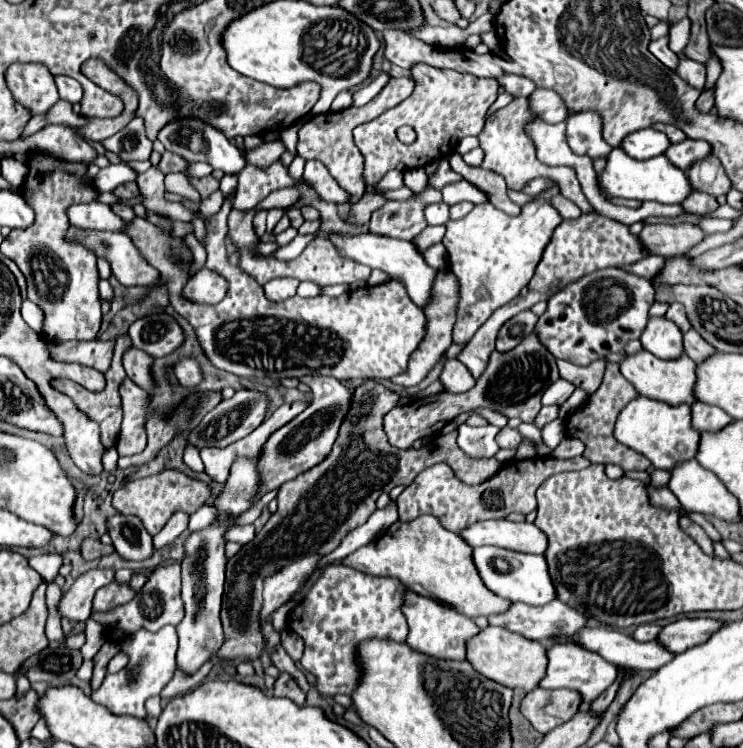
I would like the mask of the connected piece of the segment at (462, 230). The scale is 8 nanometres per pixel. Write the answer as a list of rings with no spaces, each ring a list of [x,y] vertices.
[[[557,186],[541,196],[535,196],[531,204],[523,208],[519,216],[511,217],[489,202],[477,204],[465,218],[445,222],[443,244],[449,252],[449,268],[459,280],[461,300],[457,310],[457,324],[453,328],[453,342],[469,342],[471,336],[485,324],[485,320],[509,300],[513,300],[521,288],[529,284],[535,268],[549,244],[555,228],[561,224],[559,212],[553,212],[549,196],[557,194]]]

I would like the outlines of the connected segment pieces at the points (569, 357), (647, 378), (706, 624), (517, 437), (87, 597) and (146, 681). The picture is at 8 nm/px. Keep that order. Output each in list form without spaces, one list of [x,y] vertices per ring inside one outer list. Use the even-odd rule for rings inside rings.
[[[603,268],[553,294],[535,332],[555,358],[589,366],[611,352],[621,352],[629,340],[639,338],[653,302],[655,288],[649,280],[619,268]]]
[[[639,350],[637,354],[627,354],[619,362],[621,374],[635,386],[641,396],[649,396],[653,400],[661,400],[667,404],[693,404],[693,384],[695,384],[695,364],[687,356],[679,356],[675,360],[661,360],[647,350]]]
[[[683,618],[683,620],[675,620],[673,624],[667,624],[665,628],[661,628],[657,642],[673,652],[673,654],[681,654],[687,648],[693,648],[697,644],[703,644],[709,640],[709,636],[721,628],[723,624],[717,620],[709,620],[709,618]]]
[[[509,426],[501,428],[501,432],[497,434],[497,444],[501,448],[517,448],[521,444],[521,440],[523,440],[523,436],[519,434],[519,430],[513,430]]]
[[[93,568],[87,570],[85,574],[81,574],[73,586],[69,588],[67,594],[63,594],[61,602],[59,602],[59,610],[61,616],[67,616],[69,620],[85,620],[91,614],[91,604],[93,604],[93,596],[95,592],[109,584],[115,576],[115,570],[111,568]]]
[[[165,626],[159,632],[135,632],[133,636],[125,638],[121,642],[121,650],[129,654],[129,664],[117,674],[107,674],[99,690],[91,694],[91,700],[105,706],[109,712],[117,716],[135,716],[149,724],[153,730],[157,724],[157,718],[151,718],[145,710],[145,700],[159,694],[161,688],[173,678],[175,674],[175,652],[177,652],[177,630],[175,626]]]

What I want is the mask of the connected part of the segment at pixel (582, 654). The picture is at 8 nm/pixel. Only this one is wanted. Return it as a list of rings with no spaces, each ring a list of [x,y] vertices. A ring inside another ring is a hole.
[[[565,644],[565,646],[551,646],[547,650],[547,674],[539,682],[539,688],[571,688],[581,692],[585,702],[593,702],[607,686],[613,684],[617,678],[617,666],[609,664],[607,660],[601,660],[601,656],[595,656],[591,652],[585,652],[583,648],[575,648],[577,644]]]

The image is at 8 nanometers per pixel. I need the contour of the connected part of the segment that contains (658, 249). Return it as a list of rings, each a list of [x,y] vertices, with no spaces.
[[[649,224],[641,230],[639,244],[649,254],[671,256],[671,254],[681,254],[689,246],[699,244],[703,240],[703,236],[705,236],[703,230],[699,226],[691,226],[691,224],[679,224],[679,226]]]

